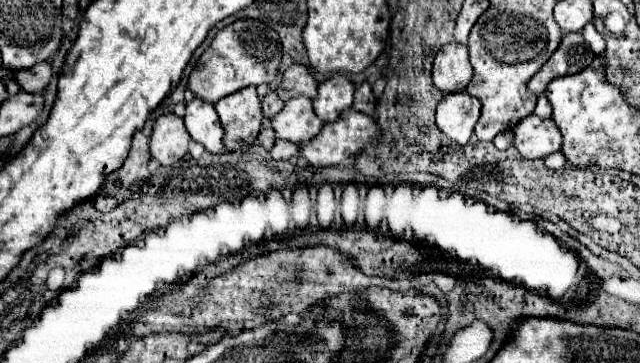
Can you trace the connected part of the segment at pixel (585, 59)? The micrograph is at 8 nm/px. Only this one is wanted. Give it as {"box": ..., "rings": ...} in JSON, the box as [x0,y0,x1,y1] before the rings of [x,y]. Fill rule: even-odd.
{"box":[528,33,594,95],"rings":[[[568,33],[562,37],[556,53],[546,61],[546,65],[528,81],[528,89],[542,95],[546,85],[564,75],[580,73],[594,61],[594,51],[586,45],[582,33]]]}

